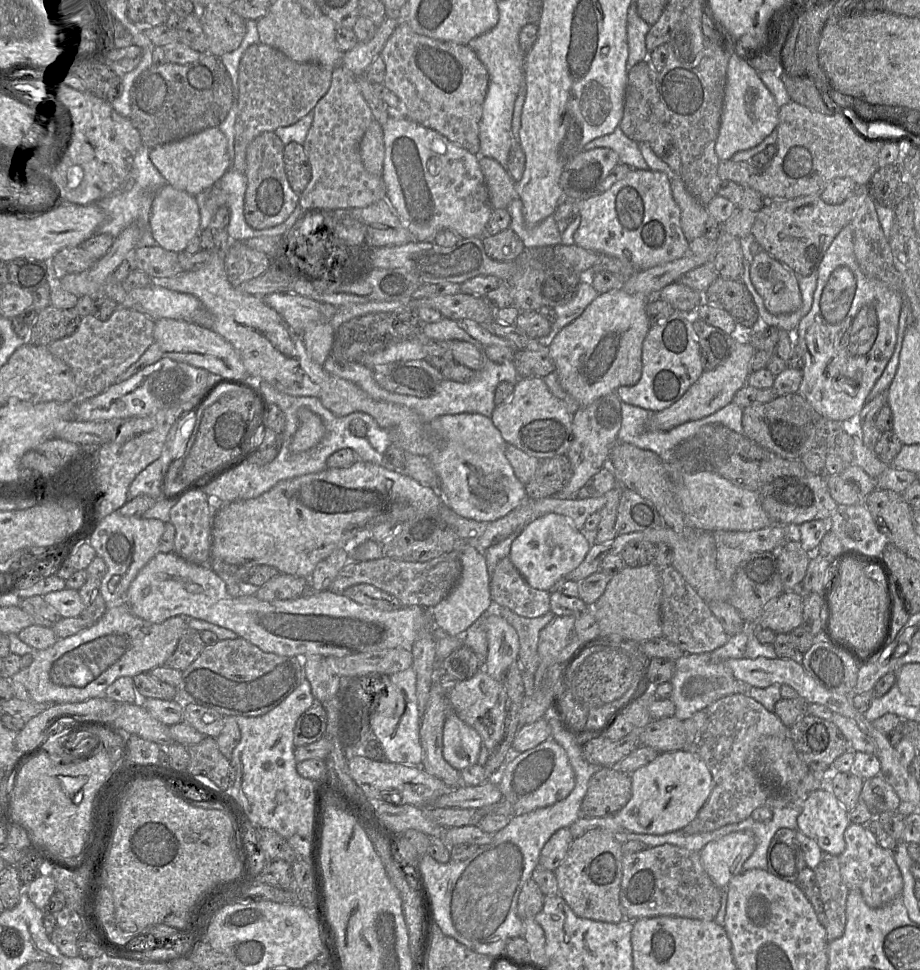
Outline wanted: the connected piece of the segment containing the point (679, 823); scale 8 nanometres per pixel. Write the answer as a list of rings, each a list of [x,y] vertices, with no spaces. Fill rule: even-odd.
[[[684,749],[659,753],[652,762],[635,770],[630,778],[630,800],[620,811],[606,817],[612,817],[625,830],[637,834],[663,835],[684,829],[696,818],[713,789],[712,774],[704,760]]]

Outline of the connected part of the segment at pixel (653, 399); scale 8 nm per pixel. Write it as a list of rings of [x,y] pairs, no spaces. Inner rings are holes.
[[[674,312],[652,324],[642,346],[642,375],[637,384],[616,390],[621,402],[660,412],[677,402],[705,371],[692,315]]]

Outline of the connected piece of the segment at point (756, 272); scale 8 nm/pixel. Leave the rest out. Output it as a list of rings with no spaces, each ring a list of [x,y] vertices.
[[[760,250],[750,264],[750,277],[766,309],[774,315],[790,314],[802,305],[796,274]]]

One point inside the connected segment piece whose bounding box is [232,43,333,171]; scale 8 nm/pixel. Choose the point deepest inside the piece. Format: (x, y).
(274, 91)

